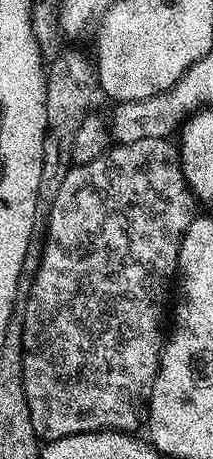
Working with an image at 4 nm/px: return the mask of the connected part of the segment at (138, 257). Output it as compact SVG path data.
M152 138L151 140L135 140L135 144L125 144L123 146L114 145L105 153L101 154L97 159L82 166L70 165L67 172L67 180L63 180L63 185L59 187L59 196L55 196L55 200L47 208L49 214L49 223L45 226L45 234L43 233L43 245L41 247L41 263L39 264L39 272L35 276L35 280L31 284L31 292L29 297L24 299L25 314L21 318L23 324L23 336L21 337L21 355L23 356L23 388L27 392L27 408L31 408L31 428L35 428L38 439L42 443L54 442L63 436L75 436L76 434L86 434L92 430L120 430L122 432L137 432L137 429L146 425L149 417L149 397L153 391L155 384L155 376L157 369L161 363L161 348L165 344L167 337L167 311L171 306L171 298L169 302L169 289L174 289L175 279L178 277L177 261L179 260L179 248L183 236L187 232L187 228L193 223L195 211L195 199L193 191L189 189L188 182L185 181L185 173L181 171L181 155L178 147L172 146L169 138Z

